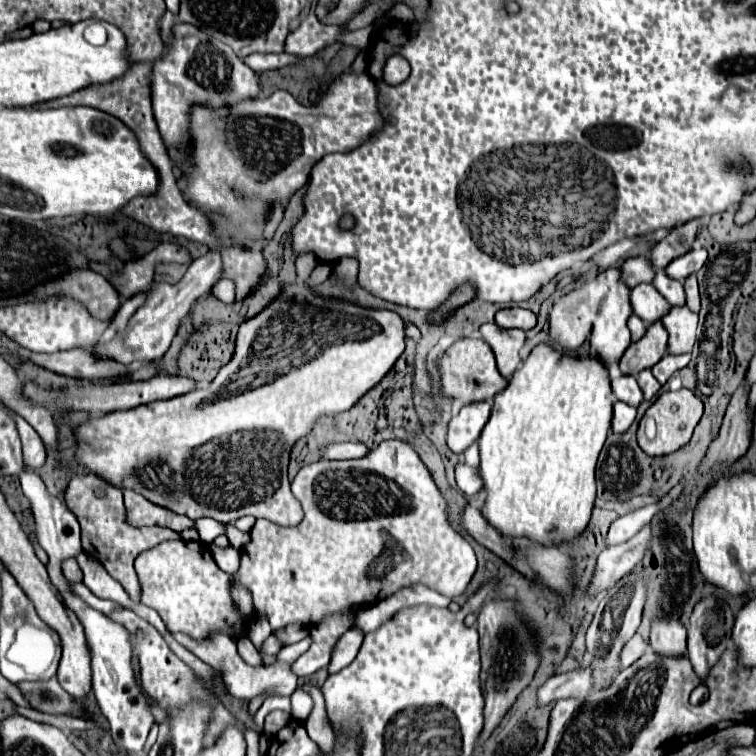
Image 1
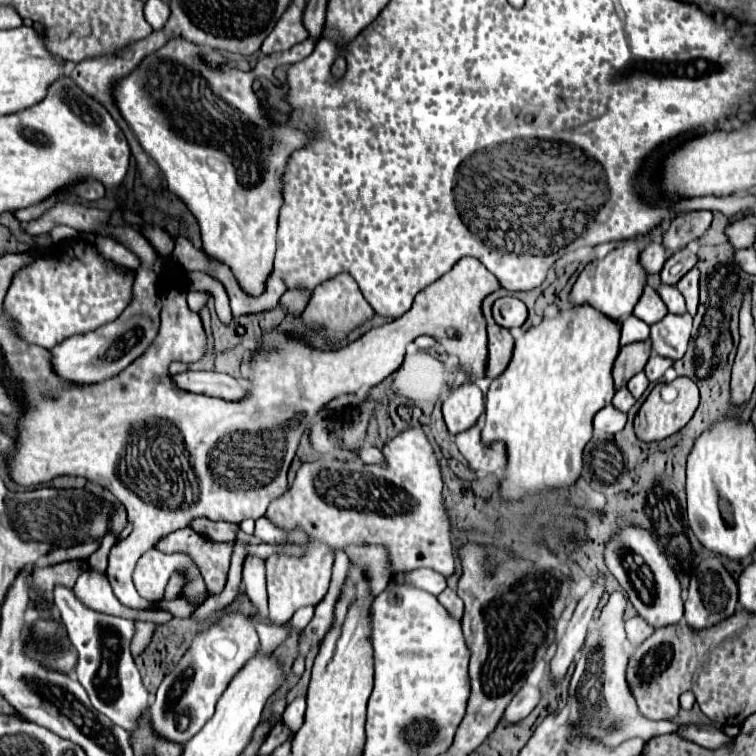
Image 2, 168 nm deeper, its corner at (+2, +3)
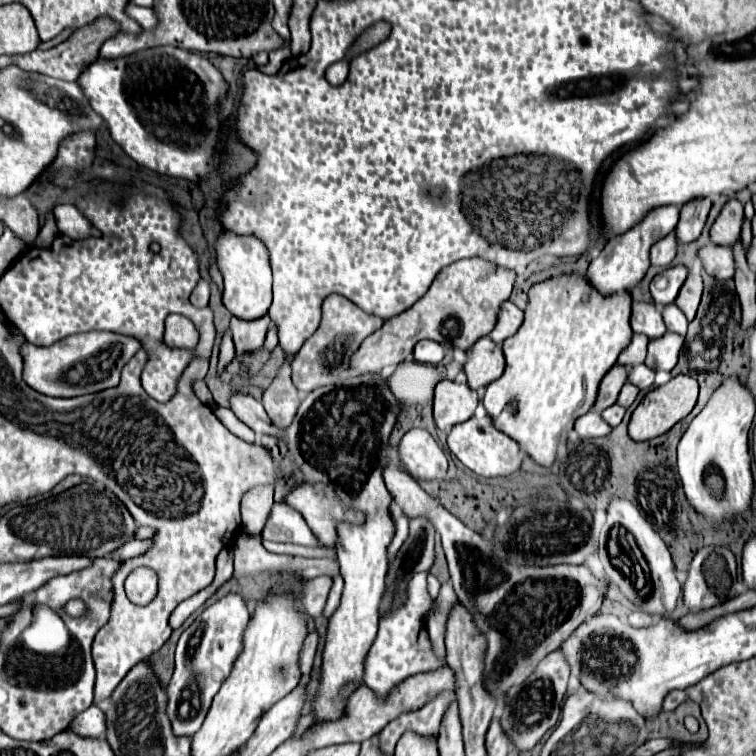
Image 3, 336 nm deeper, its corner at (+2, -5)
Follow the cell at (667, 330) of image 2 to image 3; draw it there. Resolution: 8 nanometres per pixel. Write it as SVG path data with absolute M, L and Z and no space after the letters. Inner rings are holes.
M667 332L665 336L651 340L645 364L649 364L649 368L653 368L653 370L671 372L679 360L683 344L685 344L685 338L677 336L675 332Z

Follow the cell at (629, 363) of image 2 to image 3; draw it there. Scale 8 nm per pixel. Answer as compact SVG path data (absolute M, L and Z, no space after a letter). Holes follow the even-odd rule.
M615 364L615 366L605 374L605 378L601 380L599 396L597 396L597 402L595 402L593 410L605 410L605 408L609 408L611 404L617 402L617 396L619 396L621 388L623 388L625 382L627 382L627 374L629 374L629 368L625 368L625 366L621 366L621 364Z

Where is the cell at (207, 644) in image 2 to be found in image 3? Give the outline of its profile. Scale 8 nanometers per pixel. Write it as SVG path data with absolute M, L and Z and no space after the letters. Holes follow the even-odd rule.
M229 594L217 600L213 606L205 608L197 616L197 620L181 634L175 652L175 672L165 688L167 694L165 714L171 722L175 736L193 736L201 728L211 708L213 696L227 680L237 656L241 654L243 632L249 620L251 616L247 612L245 600L239 594Z

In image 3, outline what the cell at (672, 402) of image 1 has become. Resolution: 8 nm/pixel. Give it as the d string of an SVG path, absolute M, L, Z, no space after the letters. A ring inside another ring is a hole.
M675 376L671 382L651 390L643 400L641 404L635 408L633 416L631 416L631 422L629 422L629 436L637 442L645 442L645 440L651 440L651 438L657 438L657 436L663 436L667 434L677 422L681 422L697 404L697 392L699 392L699 386L697 386L697 380L691 378L691 376Z

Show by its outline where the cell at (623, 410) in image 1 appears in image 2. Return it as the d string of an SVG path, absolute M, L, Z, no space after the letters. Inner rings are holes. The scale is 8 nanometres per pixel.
M607 404L605 408L601 408L601 410L593 416L593 430L595 430L595 432L615 434L615 432L623 430L625 422L627 422L627 414L617 412L611 404Z

